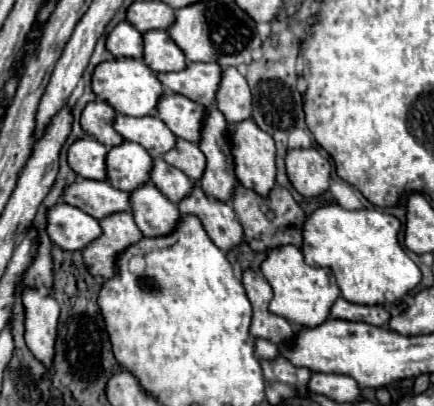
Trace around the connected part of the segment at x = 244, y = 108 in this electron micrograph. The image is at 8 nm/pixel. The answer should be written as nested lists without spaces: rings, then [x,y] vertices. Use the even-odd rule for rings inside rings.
[[[223,68],[223,82],[219,84],[217,108],[223,112],[227,122],[243,122],[253,114],[253,96],[245,76],[237,72],[237,68]]]

